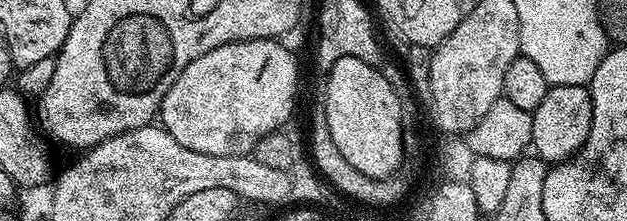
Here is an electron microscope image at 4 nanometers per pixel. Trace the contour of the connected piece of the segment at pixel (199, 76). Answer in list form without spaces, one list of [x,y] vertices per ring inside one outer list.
[[[243,39],[240,43],[231,43],[222,45],[218,49],[210,49],[210,53],[202,53],[202,57],[198,57],[198,61],[190,61],[190,65],[186,65],[186,69],[182,69],[178,81],[174,81],[174,85],[170,85],[170,93],[166,93],[160,106],[158,119],[164,130],[168,131],[179,144],[184,145],[187,149],[194,149],[197,153],[249,154],[262,137],[279,132],[283,128],[280,126],[291,117],[292,110],[296,107],[296,59],[282,44],[280,39]]]

